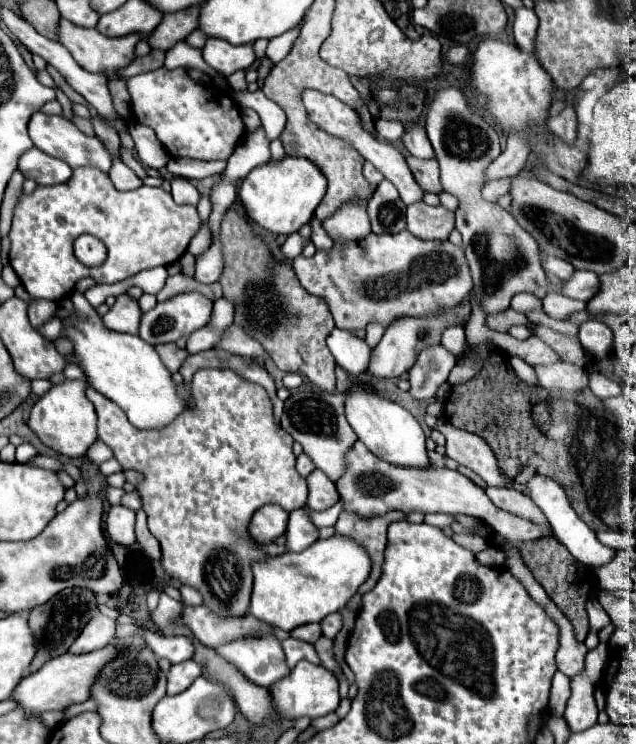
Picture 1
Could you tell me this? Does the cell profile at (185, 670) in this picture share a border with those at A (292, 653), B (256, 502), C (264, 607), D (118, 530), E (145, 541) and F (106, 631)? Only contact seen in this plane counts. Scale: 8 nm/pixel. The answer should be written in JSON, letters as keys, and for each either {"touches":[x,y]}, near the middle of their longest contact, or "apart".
{"A":"apart","B":"apart","C":"apart","D":"apart","E":"apart","F":"apart"}

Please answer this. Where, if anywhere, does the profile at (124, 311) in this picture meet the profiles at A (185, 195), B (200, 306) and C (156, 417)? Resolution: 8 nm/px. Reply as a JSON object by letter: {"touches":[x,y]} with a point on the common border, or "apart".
{"A":"apart","B":{"touches":[138,323]},"C":{"touches":[115,330]}}

